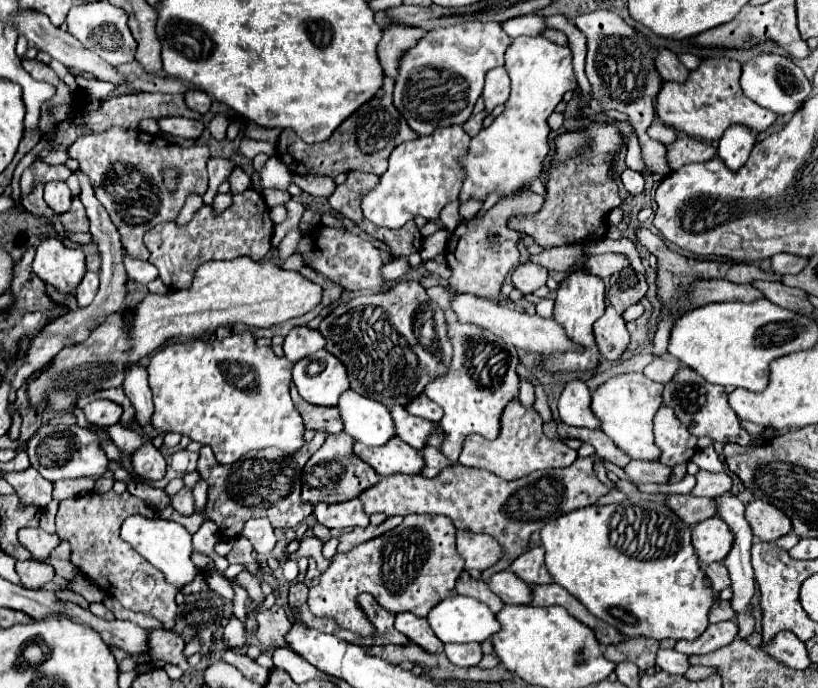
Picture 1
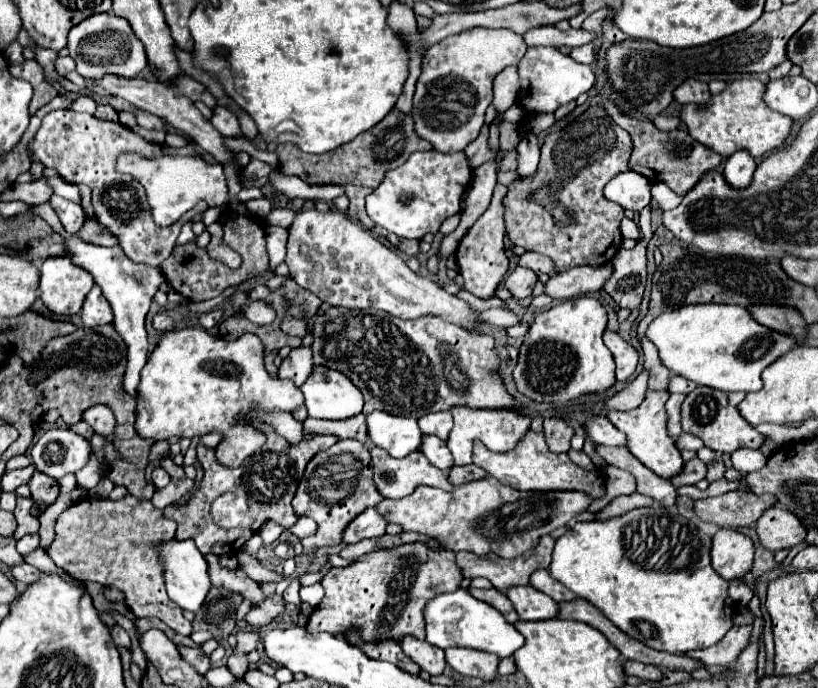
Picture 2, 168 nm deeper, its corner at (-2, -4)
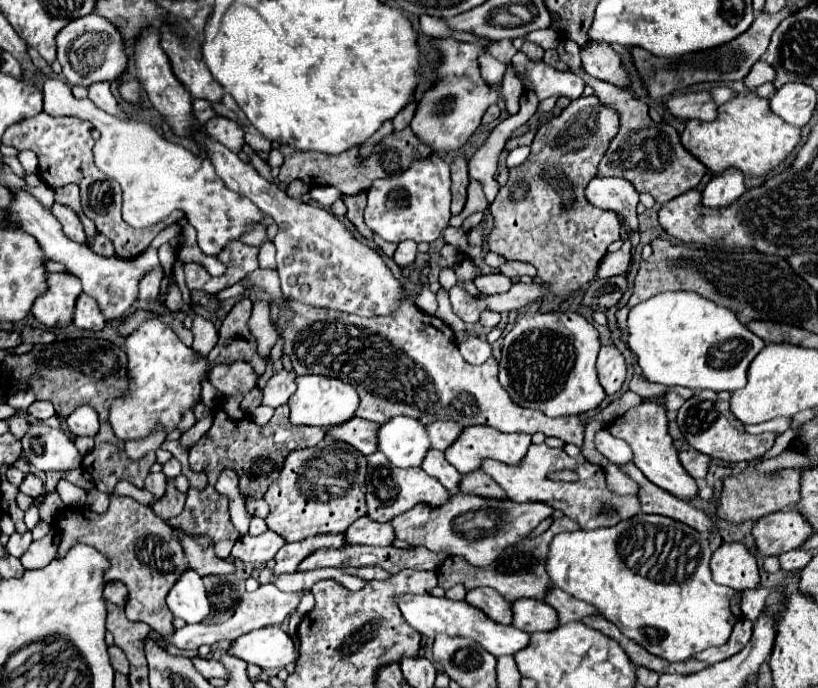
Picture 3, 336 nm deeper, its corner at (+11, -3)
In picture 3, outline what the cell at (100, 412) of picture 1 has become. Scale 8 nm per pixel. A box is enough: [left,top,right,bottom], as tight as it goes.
[67,406,99,436]

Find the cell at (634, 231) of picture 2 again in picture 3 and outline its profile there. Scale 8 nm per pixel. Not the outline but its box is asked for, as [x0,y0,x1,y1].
[597,240,631,278]

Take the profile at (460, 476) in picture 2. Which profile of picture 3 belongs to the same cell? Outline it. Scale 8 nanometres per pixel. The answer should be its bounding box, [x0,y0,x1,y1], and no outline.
[461,470,507,500]

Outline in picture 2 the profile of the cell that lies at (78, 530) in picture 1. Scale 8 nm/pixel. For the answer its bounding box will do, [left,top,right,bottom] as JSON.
[48,495,192,635]

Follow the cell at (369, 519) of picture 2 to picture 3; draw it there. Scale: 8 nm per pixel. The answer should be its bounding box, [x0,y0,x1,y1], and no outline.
[345,518,395,546]

